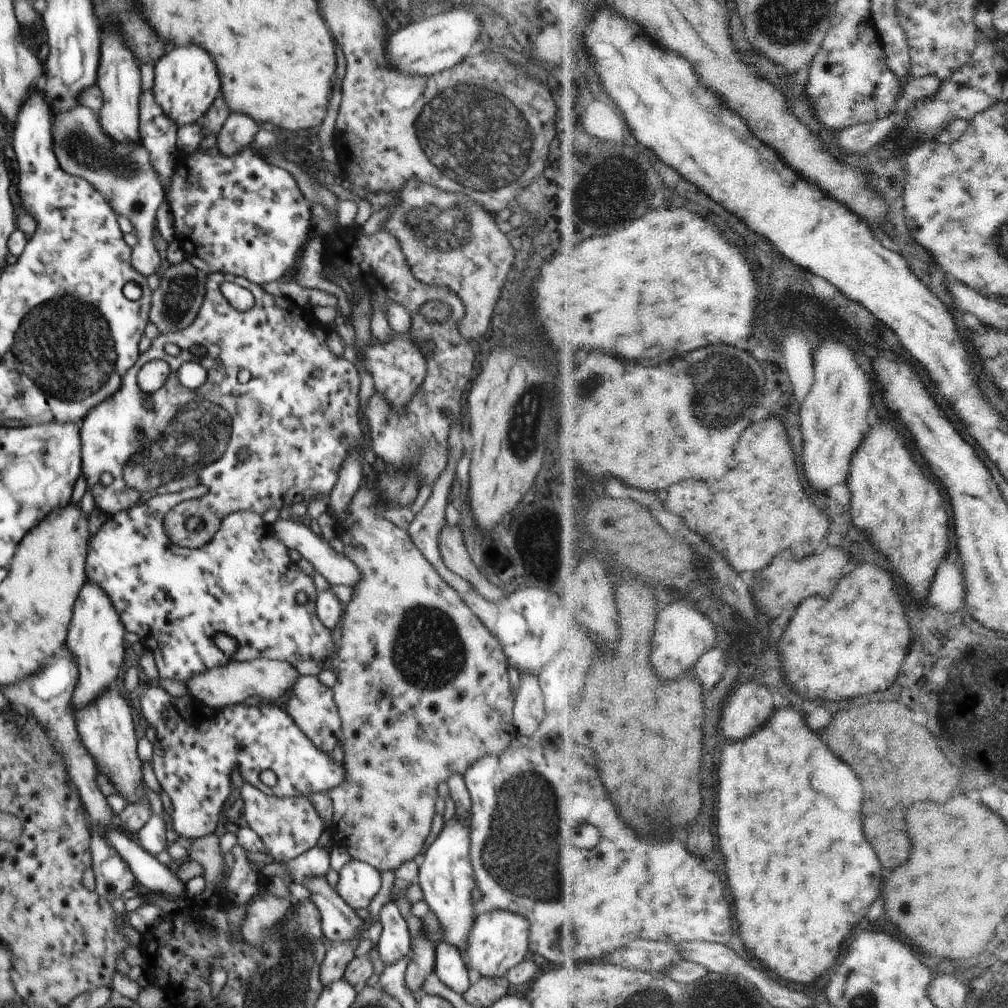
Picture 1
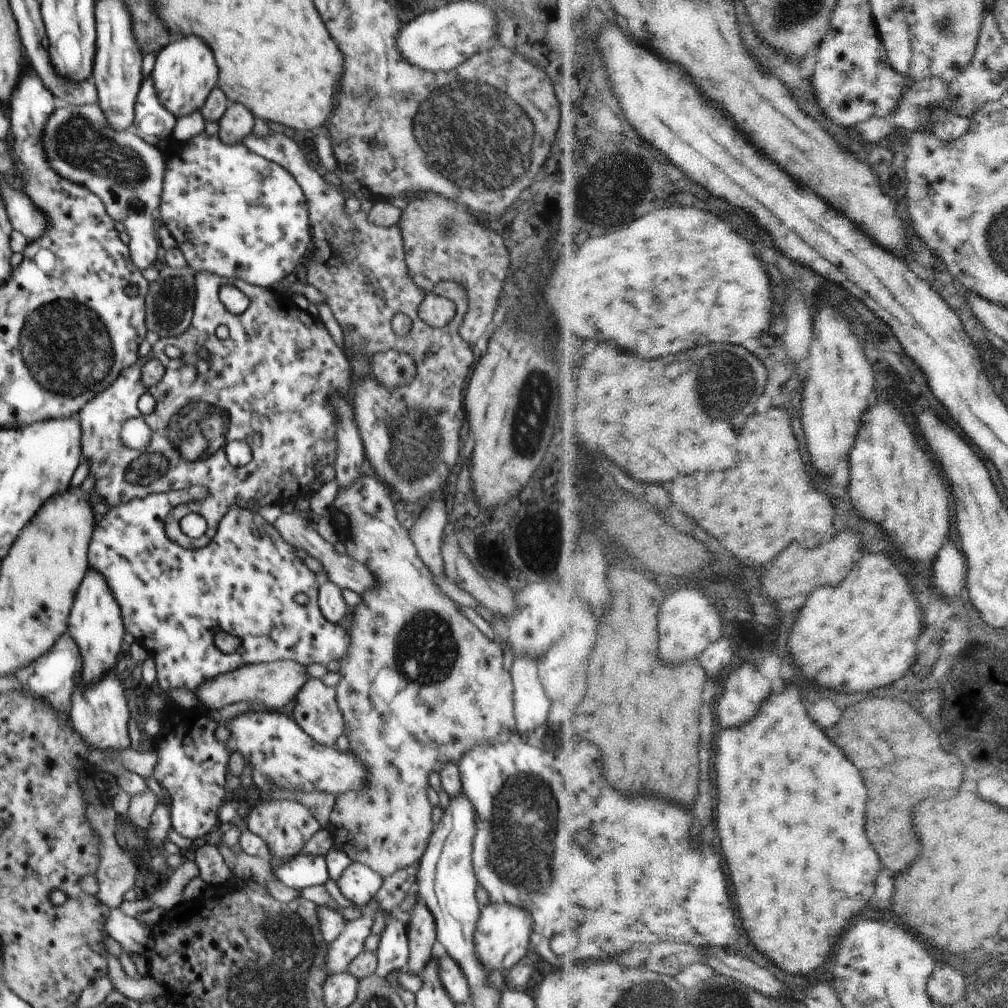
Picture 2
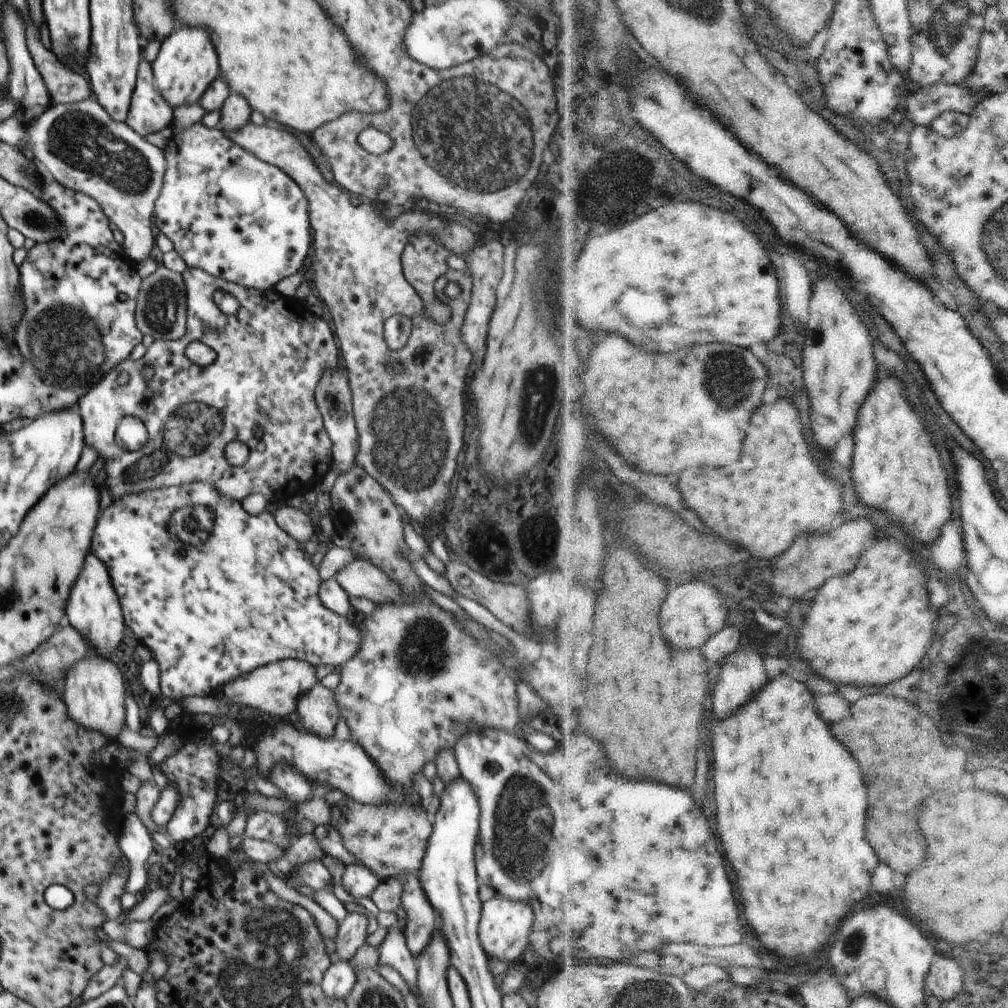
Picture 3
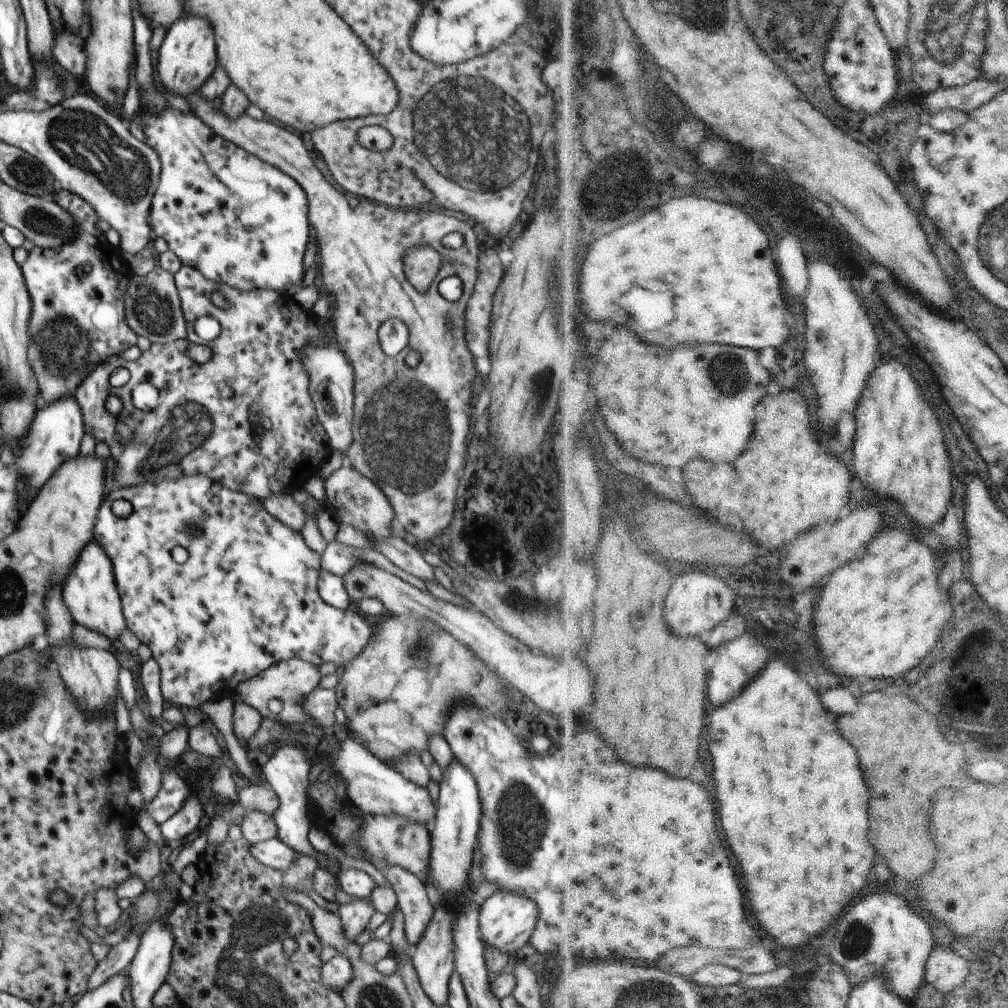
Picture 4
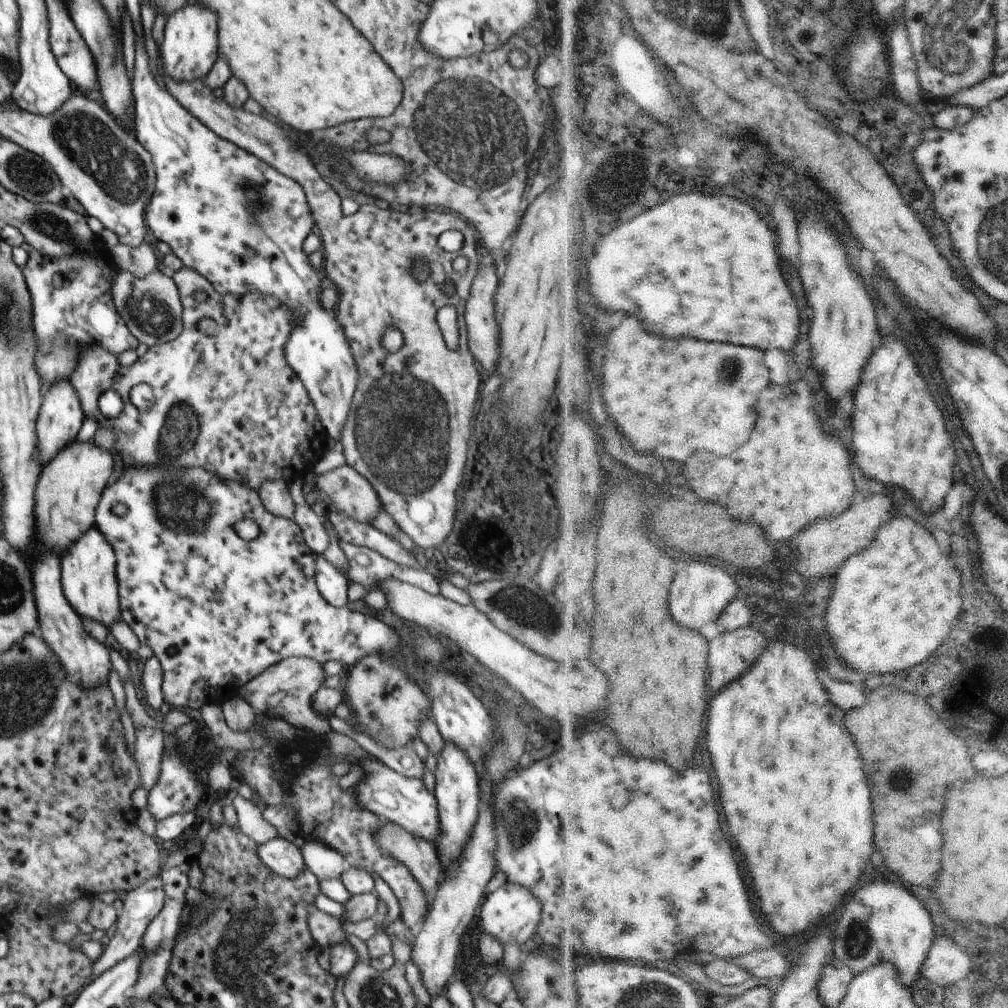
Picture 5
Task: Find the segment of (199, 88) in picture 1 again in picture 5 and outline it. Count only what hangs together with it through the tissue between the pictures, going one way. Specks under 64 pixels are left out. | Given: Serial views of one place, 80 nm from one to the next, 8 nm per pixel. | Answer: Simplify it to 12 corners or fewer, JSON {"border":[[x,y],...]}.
{"border":[[194,1],[167,16],[159,58],[175,81],[220,56],[217,14]]}

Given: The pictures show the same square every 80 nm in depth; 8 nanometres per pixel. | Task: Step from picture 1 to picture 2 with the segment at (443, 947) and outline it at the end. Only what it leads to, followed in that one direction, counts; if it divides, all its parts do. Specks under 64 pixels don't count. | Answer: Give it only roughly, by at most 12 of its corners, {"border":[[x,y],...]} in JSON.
{"border":[[437,957],[439,979],[454,1003],[471,1002],[460,965]]}

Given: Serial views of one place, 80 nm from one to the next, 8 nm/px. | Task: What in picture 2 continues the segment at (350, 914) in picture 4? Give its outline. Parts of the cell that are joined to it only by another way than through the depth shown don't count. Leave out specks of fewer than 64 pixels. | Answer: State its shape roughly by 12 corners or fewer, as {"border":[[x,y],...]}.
{"border":[[372,898],[362,917],[347,922],[325,958],[328,976],[346,973],[364,948],[377,910]]}

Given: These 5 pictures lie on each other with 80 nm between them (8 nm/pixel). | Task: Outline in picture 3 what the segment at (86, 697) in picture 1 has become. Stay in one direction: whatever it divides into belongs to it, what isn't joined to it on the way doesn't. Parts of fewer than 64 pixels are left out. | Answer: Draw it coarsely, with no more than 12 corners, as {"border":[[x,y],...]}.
{"border":[[86,555],[65,622],[106,658],[129,632],[108,569]]}

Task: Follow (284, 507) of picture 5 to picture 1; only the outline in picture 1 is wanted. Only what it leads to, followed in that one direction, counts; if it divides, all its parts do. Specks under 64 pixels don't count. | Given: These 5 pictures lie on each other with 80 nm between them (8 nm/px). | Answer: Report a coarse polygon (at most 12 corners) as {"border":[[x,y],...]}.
{"border":[[278,520],[276,538],[332,585],[352,587],[359,568],[306,524]]}

